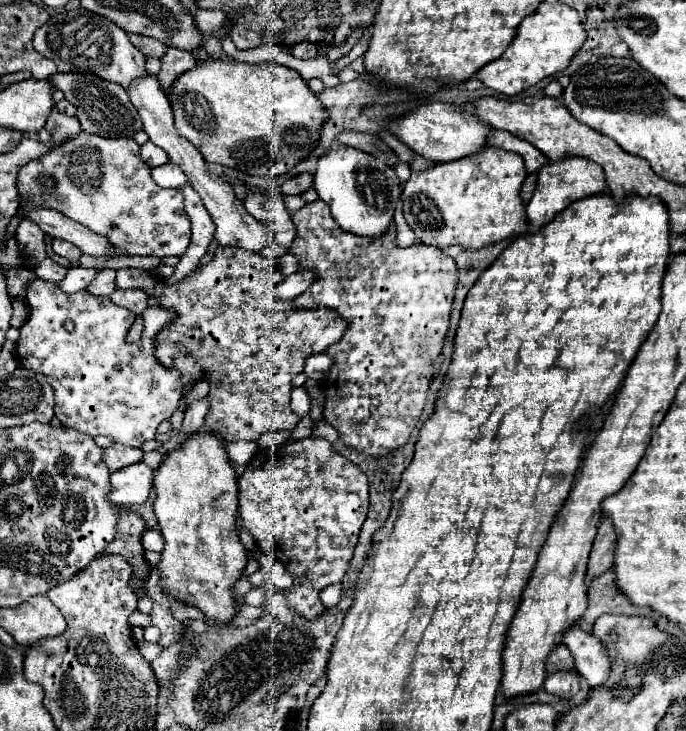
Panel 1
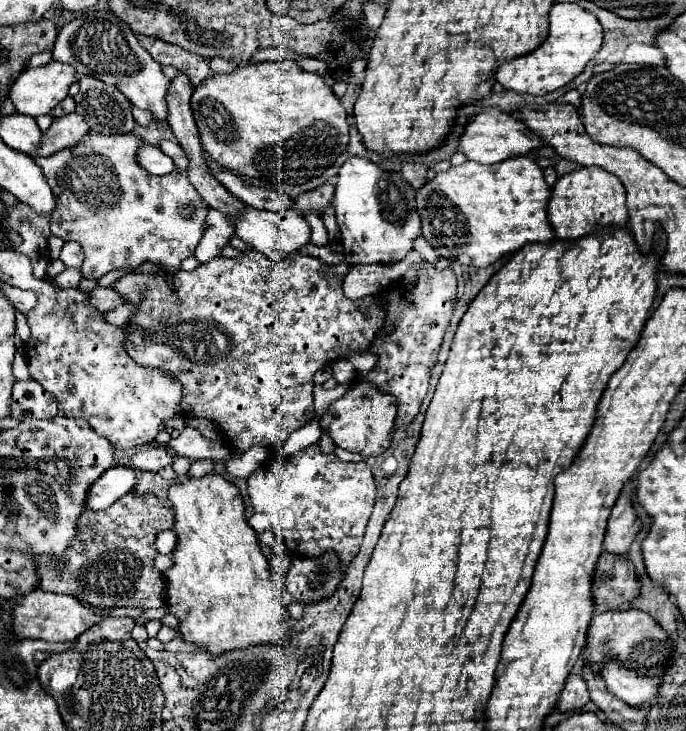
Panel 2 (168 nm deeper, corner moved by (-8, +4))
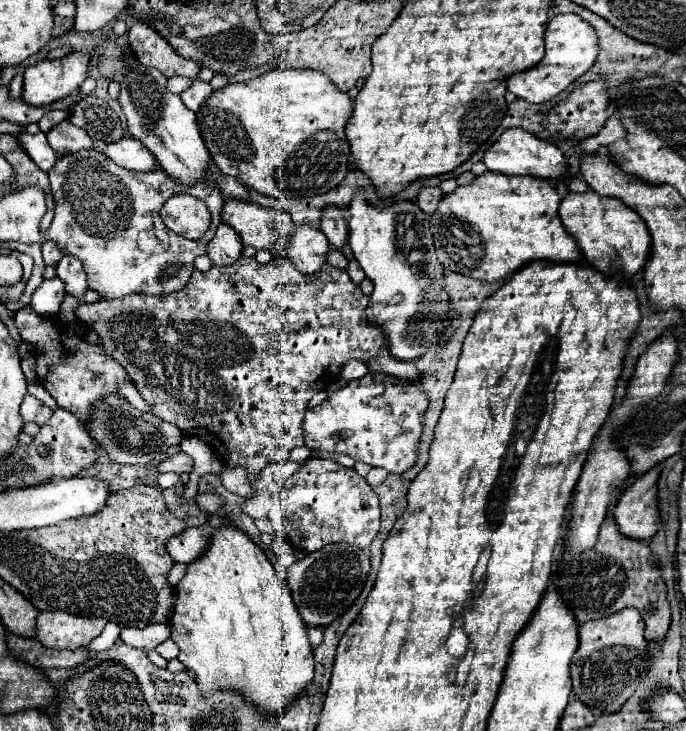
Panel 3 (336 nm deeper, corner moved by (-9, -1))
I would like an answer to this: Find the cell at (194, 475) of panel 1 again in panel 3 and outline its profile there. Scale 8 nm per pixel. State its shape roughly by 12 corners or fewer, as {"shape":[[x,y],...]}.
{"shape":[[232,523],[176,585],[202,695],[280,715],[314,677],[306,627]]}

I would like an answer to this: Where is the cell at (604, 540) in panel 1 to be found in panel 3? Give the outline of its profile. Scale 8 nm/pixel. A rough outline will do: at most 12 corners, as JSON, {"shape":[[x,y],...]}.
{"shape":[[638,477],[612,511],[618,531],[648,541],[658,531],[656,479]]}

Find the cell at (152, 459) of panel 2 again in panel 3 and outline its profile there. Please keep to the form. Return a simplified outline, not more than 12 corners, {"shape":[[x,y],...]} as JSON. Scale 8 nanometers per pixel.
{"shape":[[176,453],[162,461],[158,473],[190,473],[192,459],[186,453]]}

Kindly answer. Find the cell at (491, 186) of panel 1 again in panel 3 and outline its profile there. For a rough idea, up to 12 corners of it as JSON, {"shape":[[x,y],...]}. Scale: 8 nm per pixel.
{"shape":[[482,173],[430,215],[438,261],[502,281],[580,261],[548,179]]}

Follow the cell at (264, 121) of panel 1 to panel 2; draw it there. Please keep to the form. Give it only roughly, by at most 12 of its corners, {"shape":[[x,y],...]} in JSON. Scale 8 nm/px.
{"shape":[[293,60],[191,98],[223,168],[303,184],[349,144],[333,88]]}

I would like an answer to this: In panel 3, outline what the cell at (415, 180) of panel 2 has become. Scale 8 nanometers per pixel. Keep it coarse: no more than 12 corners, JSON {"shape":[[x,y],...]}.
{"shape":[[422,187],[416,205],[430,213],[442,195],[438,187]]}

